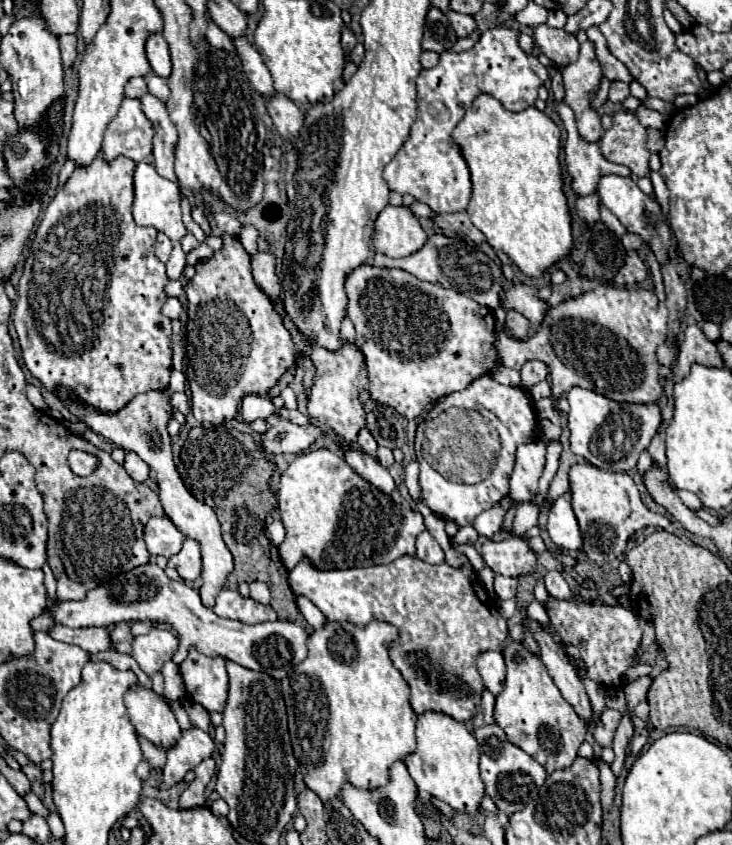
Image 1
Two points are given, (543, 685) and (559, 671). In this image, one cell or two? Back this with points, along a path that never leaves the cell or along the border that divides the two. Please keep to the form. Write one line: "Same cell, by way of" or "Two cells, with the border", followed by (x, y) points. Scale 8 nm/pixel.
Two cells, with the border (541, 658), (541, 662), (546, 666), (550, 677), (554, 680), (555, 686), (562, 693), (562, 697), (574, 708), (578, 717), (585, 722)

